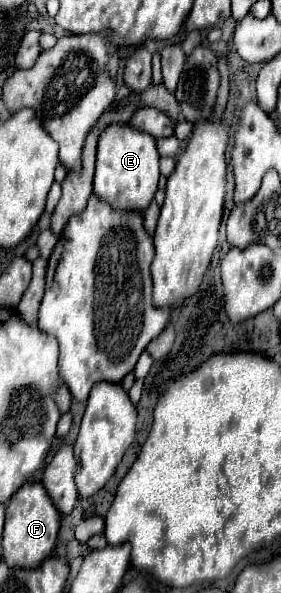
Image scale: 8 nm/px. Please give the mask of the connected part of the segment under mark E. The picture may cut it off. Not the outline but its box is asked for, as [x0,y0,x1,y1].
[93,124,159,212]

